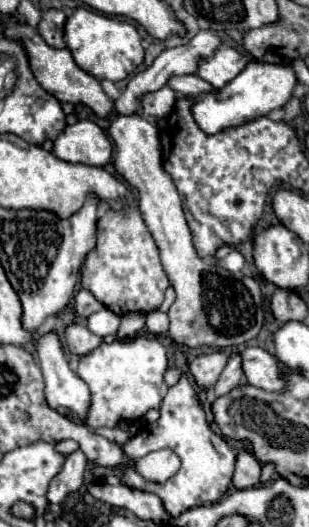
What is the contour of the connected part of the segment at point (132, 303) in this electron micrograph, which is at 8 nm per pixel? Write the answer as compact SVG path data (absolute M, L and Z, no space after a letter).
M125 203L121 210L107 210L97 222L97 244L81 268L81 286L89 290L117 316L129 312L149 314L163 302L169 278L159 260L159 248L151 238L138 207Z

